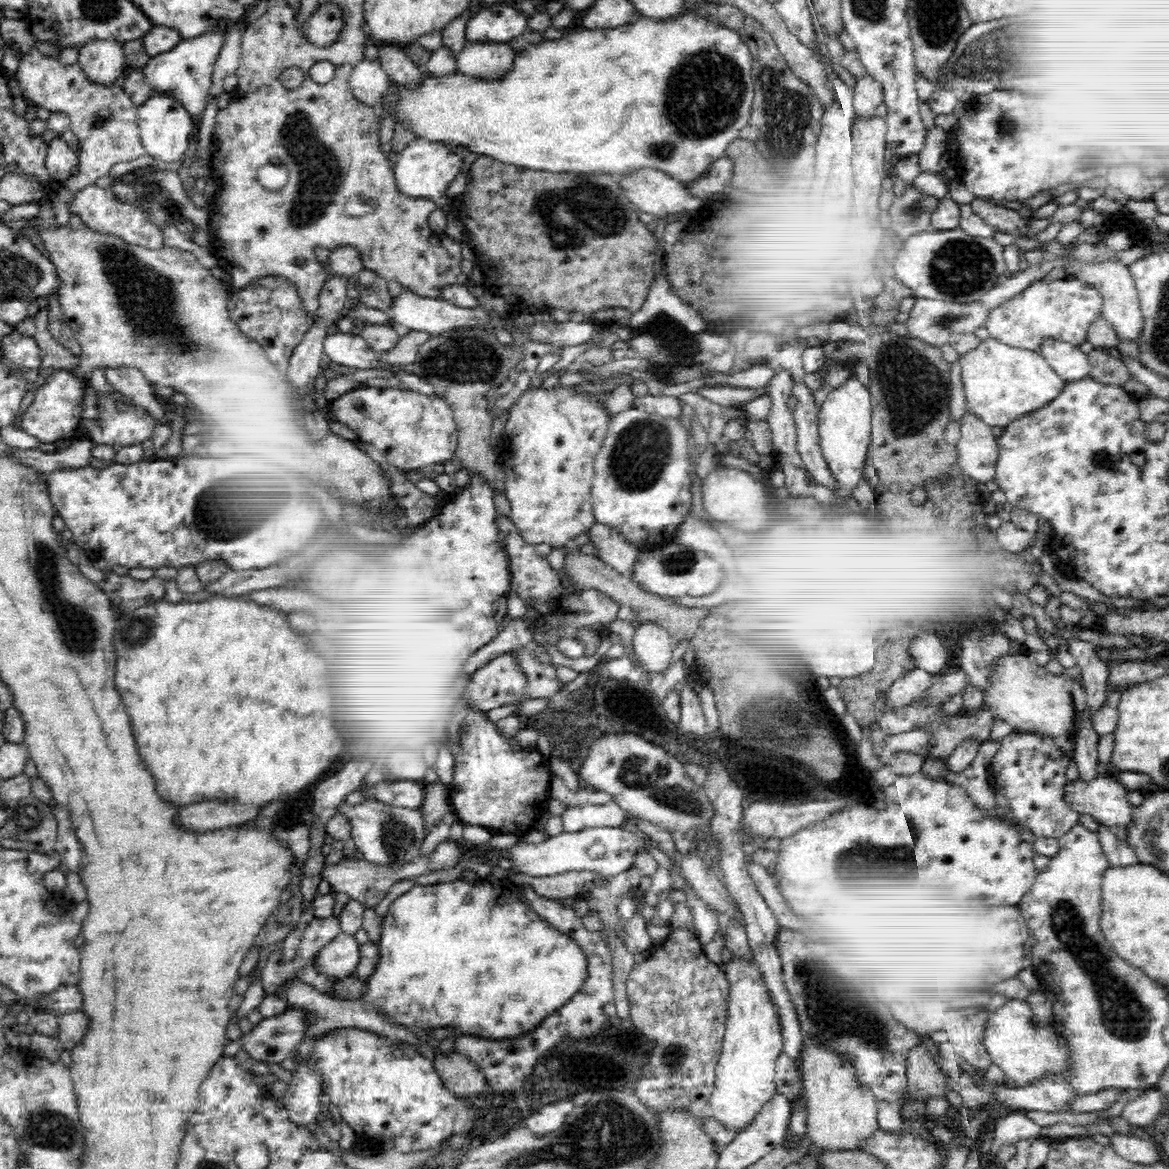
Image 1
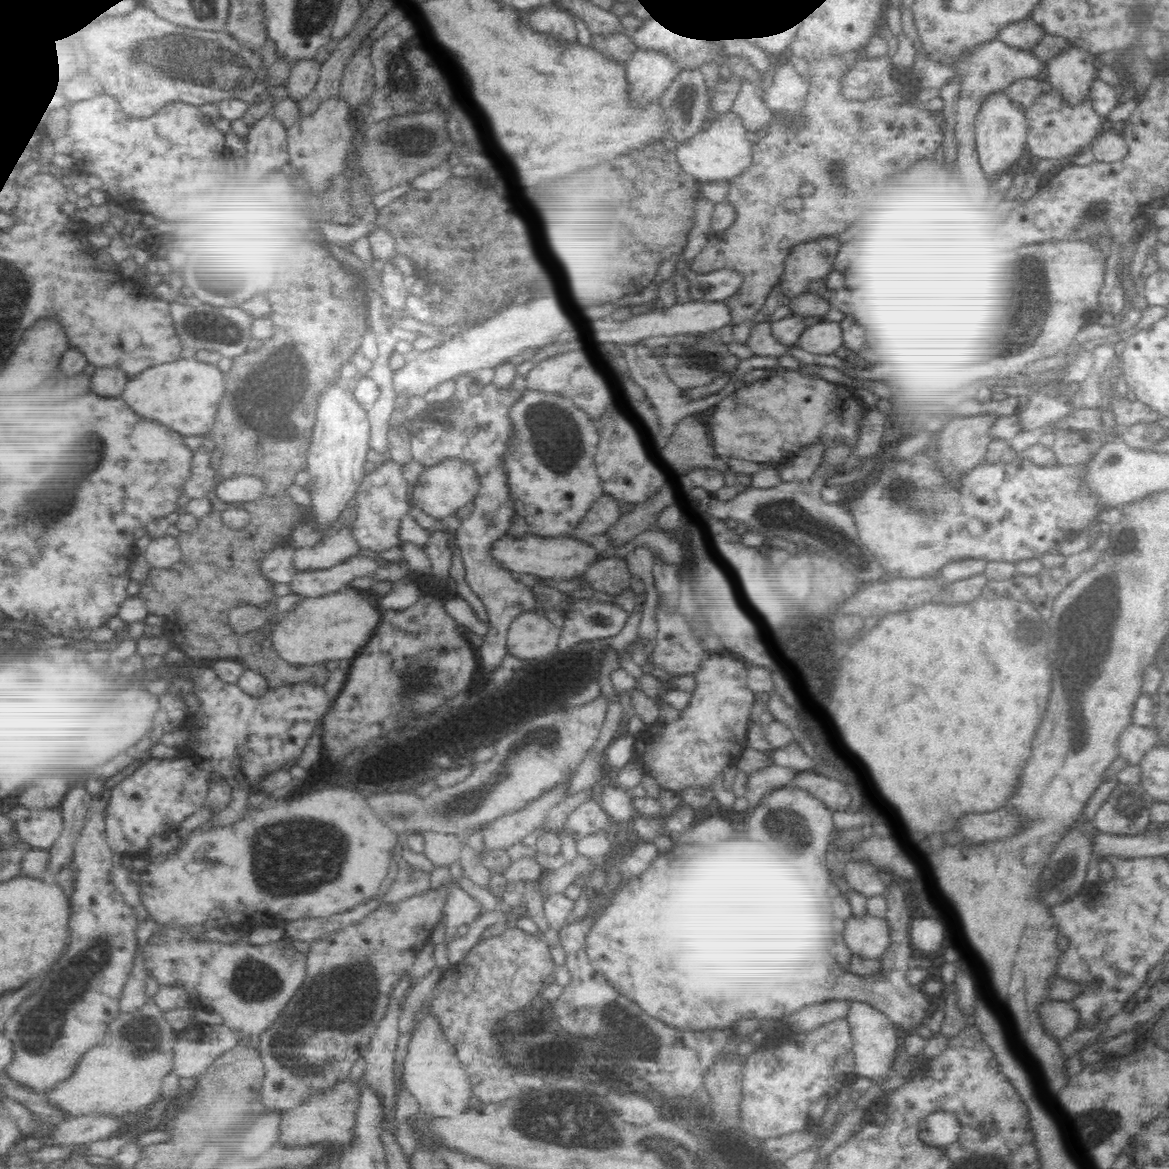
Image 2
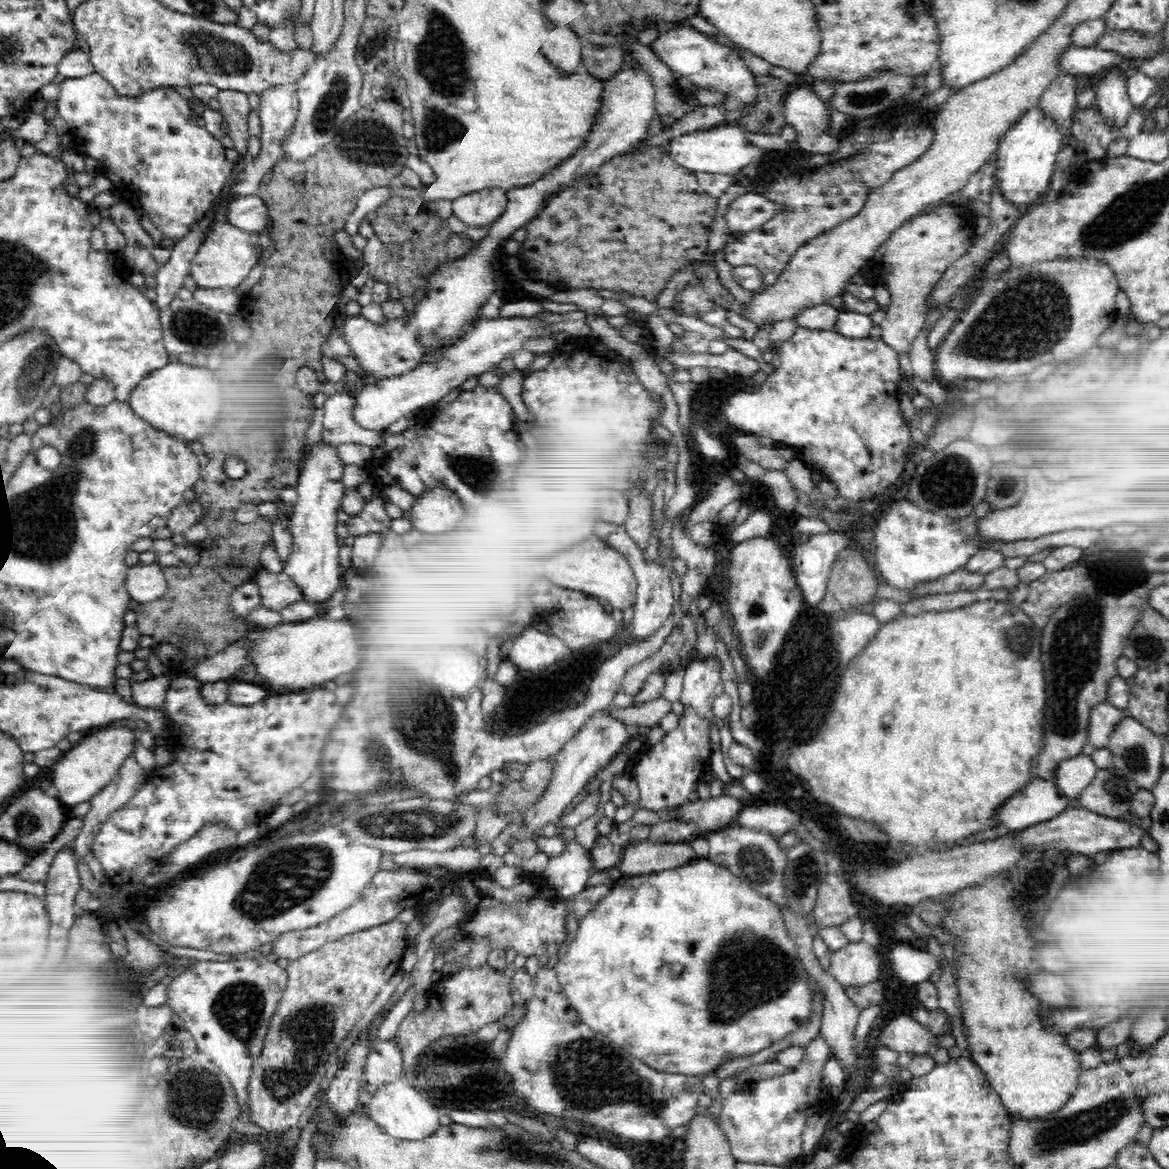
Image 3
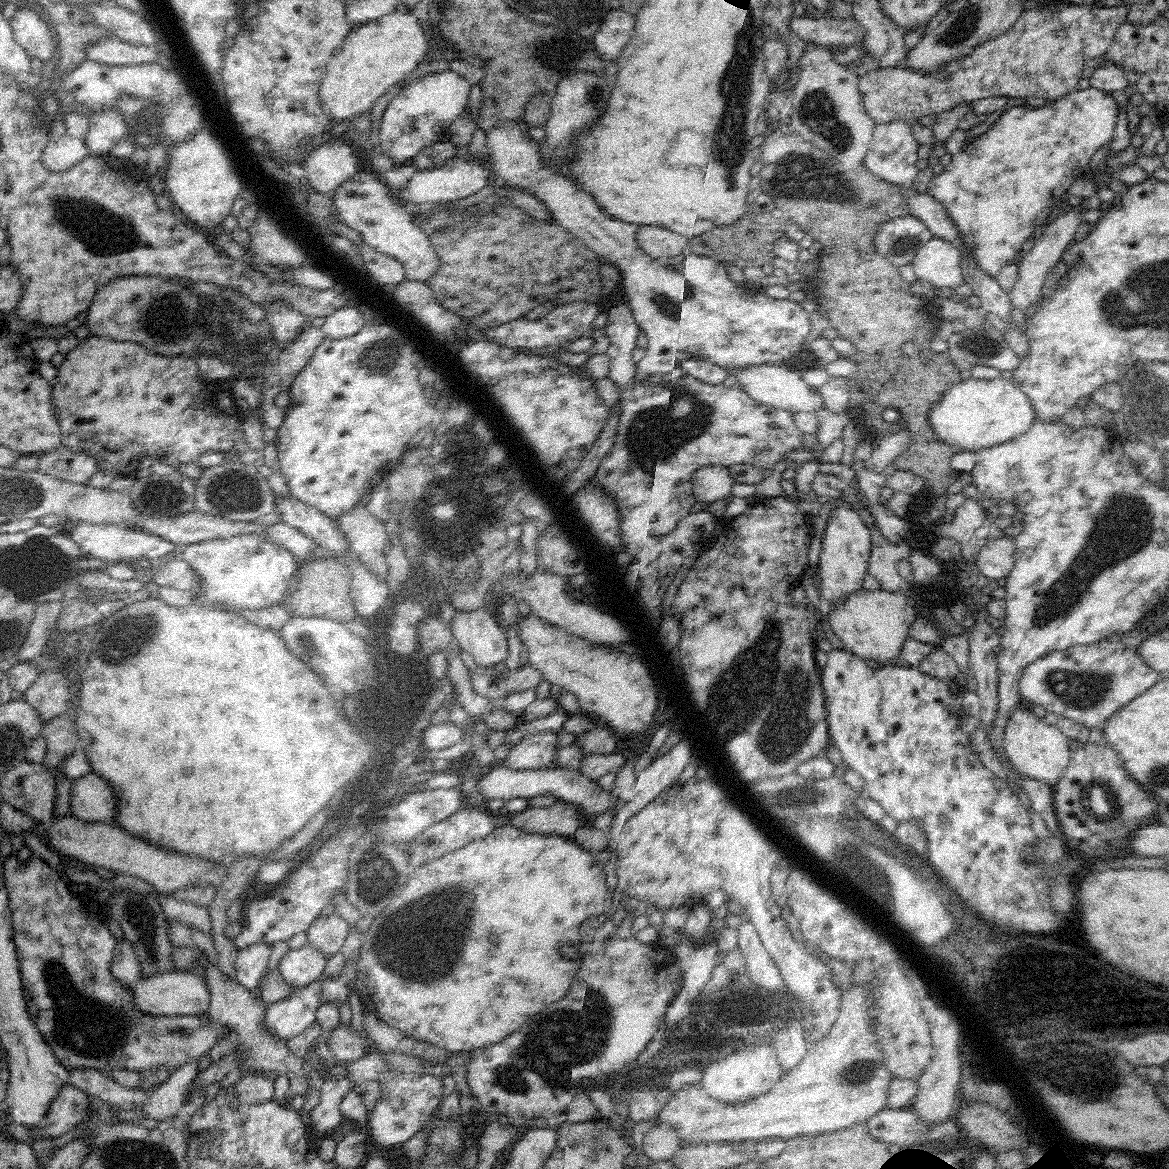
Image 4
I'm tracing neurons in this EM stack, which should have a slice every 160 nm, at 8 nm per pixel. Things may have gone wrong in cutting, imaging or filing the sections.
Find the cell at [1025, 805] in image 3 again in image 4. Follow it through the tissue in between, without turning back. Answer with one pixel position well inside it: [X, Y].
[92, 799]

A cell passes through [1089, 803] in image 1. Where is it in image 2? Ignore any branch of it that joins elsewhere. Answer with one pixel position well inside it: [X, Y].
[39, 833]

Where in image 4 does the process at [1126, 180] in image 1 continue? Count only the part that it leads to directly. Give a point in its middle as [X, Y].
[1147, 285]

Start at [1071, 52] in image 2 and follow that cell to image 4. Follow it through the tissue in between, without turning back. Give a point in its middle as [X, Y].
[107, 129]

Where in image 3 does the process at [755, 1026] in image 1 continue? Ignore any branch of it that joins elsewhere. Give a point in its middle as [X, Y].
[402, 1114]

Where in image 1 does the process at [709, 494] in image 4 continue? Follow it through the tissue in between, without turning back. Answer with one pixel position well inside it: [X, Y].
[731, 497]

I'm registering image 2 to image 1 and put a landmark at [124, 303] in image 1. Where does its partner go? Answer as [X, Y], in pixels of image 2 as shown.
[1039, 292]

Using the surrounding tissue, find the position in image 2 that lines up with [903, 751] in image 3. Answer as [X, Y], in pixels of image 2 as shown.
[907, 759]

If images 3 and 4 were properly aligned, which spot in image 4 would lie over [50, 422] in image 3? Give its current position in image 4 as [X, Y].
[1125, 430]

